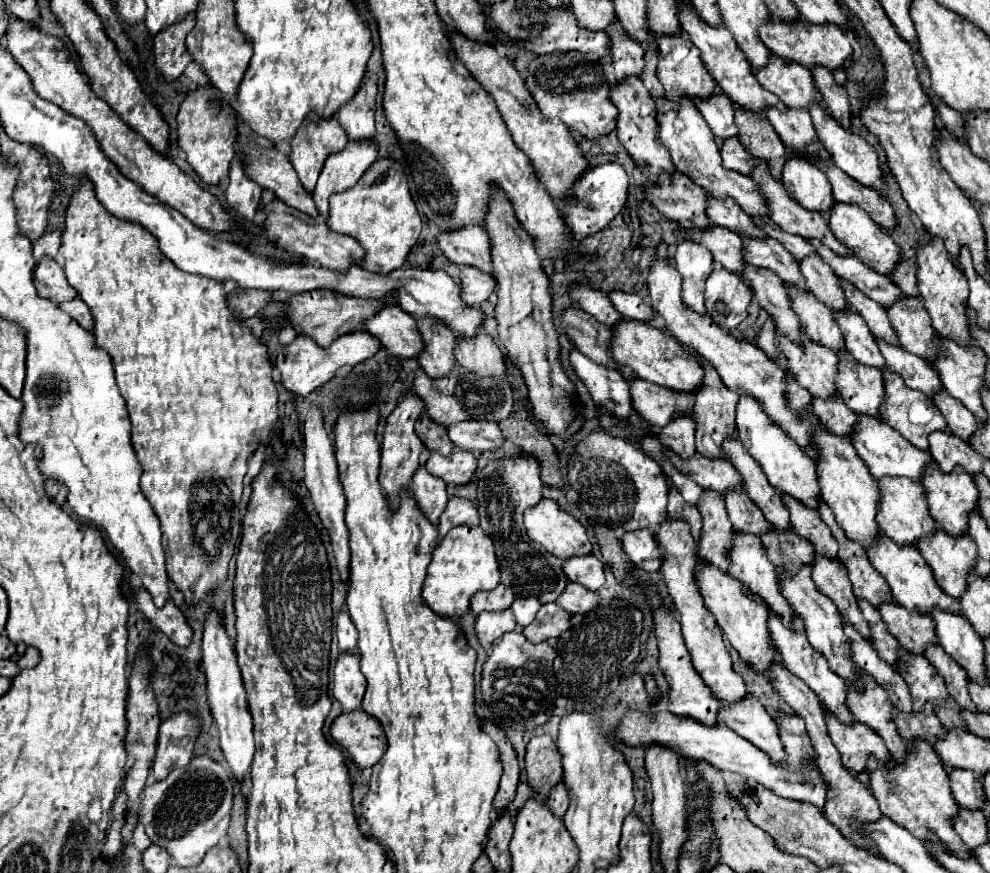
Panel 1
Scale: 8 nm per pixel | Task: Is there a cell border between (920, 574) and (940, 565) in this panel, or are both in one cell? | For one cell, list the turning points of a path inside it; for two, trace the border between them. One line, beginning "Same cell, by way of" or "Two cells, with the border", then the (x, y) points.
Two cells, with the border (916, 547), (927, 562), (927, 565), (931, 568), (933, 577), (939, 584), (939, 587), (947, 595), (960, 600)

